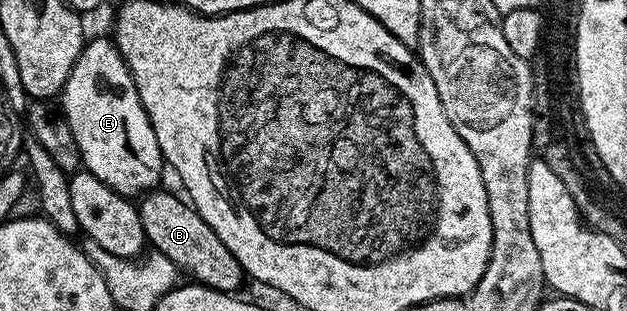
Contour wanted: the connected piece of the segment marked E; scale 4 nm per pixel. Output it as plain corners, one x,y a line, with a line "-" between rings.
111,37
85,41
84,51
74,64
58,102
70,124
70,132
74,132
74,140
78,140
83,169
98,176
98,180
102,180
102,184
111,190
125,196
143,196
161,185
160,177
164,170
166,174
164,153
162,148
158,148
158,136
154,136
154,128
142,108
142,100
128,65
124,63
124,57

